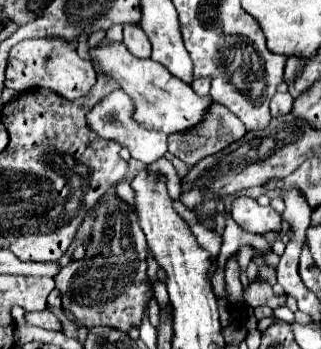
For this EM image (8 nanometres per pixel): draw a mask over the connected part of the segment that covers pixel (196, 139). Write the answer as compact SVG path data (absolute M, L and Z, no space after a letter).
M211 103L207 115L203 115L197 125L183 133L169 135L167 143L171 155L187 165L195 165L205 155L213 155L233 141L239 141L245 133L247 129L243 129L237 115L231 115L231 111L221 103Z

